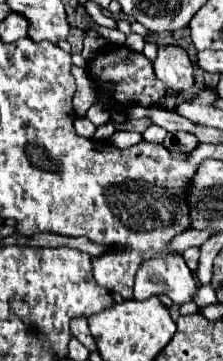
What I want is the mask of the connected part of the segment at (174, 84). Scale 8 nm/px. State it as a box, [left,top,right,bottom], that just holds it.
[154,46,194,90]

